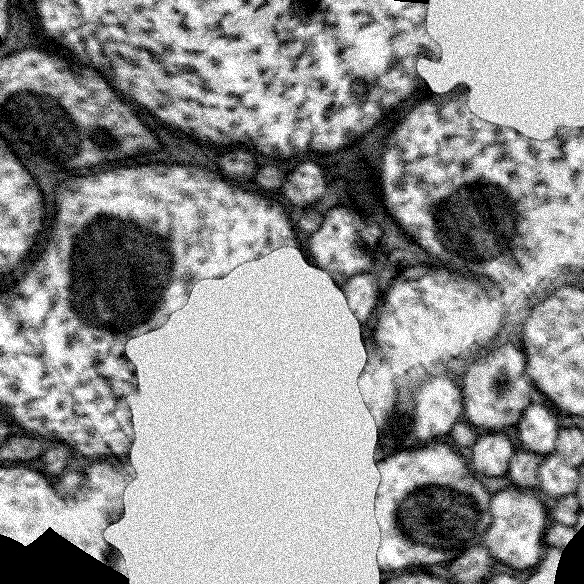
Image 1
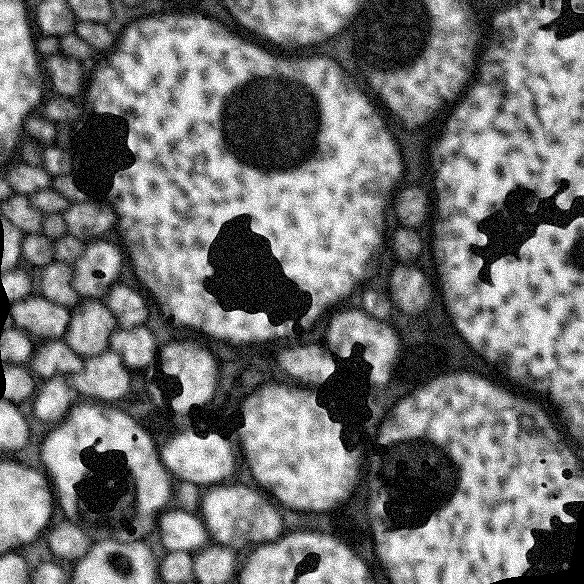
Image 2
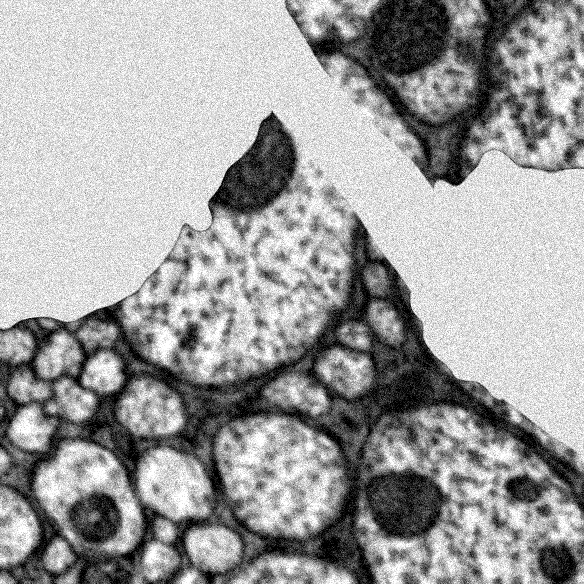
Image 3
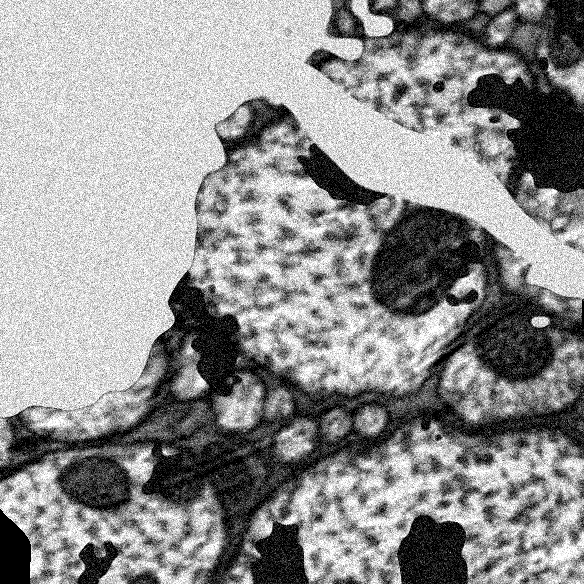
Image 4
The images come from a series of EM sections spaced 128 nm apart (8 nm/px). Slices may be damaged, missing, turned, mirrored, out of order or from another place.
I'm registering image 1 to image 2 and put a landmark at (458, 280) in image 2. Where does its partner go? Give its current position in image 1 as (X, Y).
(310, 138)

